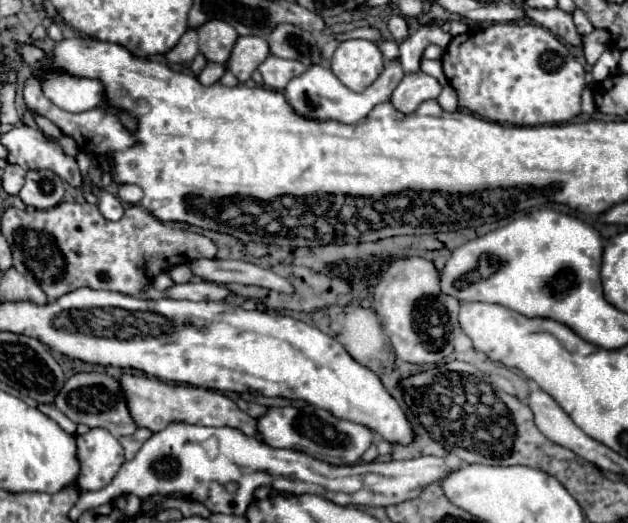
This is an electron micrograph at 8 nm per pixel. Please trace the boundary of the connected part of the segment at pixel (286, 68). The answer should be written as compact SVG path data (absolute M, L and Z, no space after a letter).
M269 56L261 66L259 72L263 76L263 84L271 90L283 92L287 82L299 74L303 74L307 68L301 62L291 62L291 60L283 60L283 58L275 58Z

